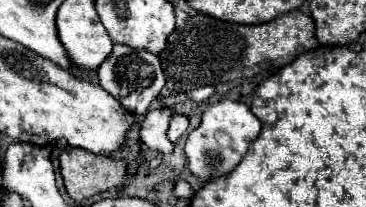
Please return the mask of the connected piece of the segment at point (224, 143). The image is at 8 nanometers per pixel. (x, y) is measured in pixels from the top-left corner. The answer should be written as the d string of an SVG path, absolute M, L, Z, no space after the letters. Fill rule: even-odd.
M222 100L208 106L206 112L202 114L200 126L194 132L190 132L184 148L192 174L200 182L208 182L214 176L224 176L242 160L248 146L258 138L260 130L262 130L260 120L242 102Z

